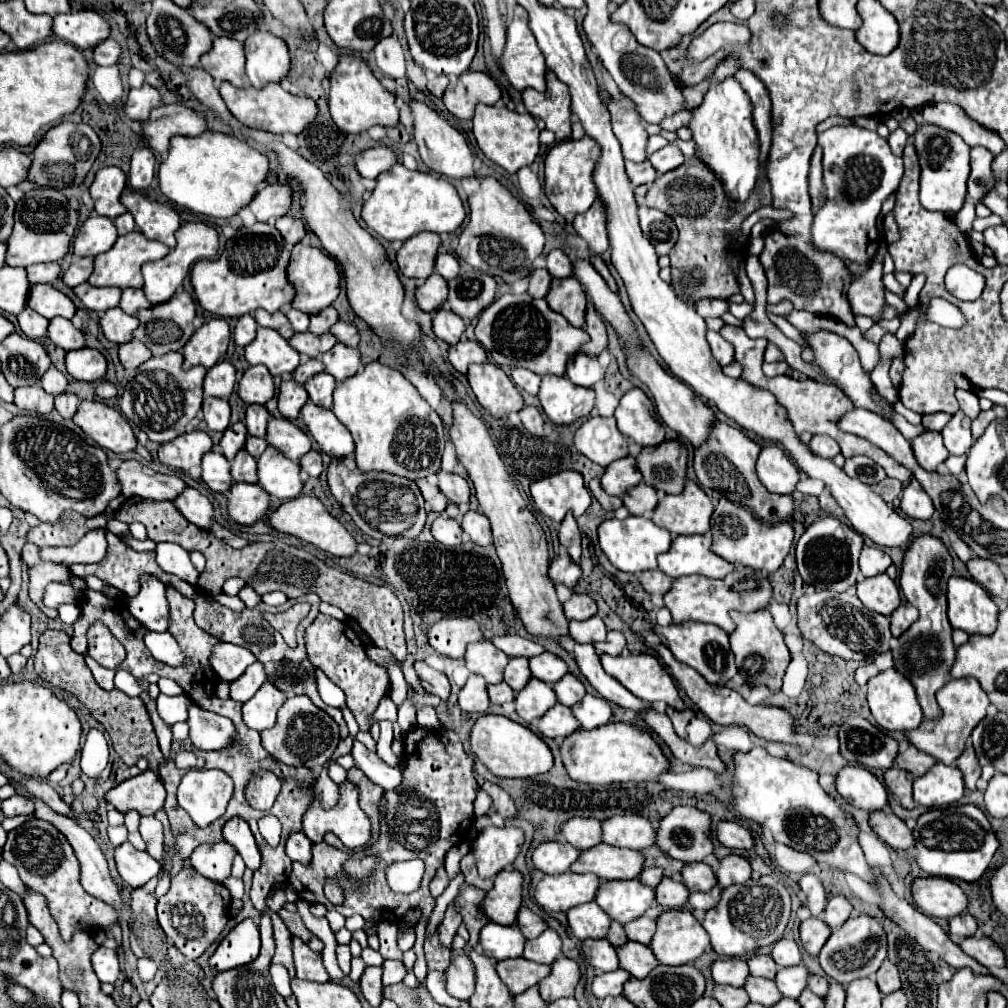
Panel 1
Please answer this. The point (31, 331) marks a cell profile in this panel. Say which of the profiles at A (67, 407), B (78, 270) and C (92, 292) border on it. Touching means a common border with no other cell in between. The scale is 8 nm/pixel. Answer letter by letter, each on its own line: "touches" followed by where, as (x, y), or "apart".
A: apart
B: apart
C: apart

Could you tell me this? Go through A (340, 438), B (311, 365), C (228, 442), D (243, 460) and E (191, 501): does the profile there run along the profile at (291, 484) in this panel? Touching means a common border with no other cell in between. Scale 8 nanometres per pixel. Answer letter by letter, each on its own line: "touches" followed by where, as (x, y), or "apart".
A: apart
B: apart
C: apart
D: touches (257, 470)
E: apart

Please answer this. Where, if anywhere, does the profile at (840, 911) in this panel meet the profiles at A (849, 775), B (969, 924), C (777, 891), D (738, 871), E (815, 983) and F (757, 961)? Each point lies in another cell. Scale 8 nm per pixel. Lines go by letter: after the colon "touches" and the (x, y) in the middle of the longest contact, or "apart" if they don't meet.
A: apart
B: apart
C: apart
D: apart
E: apart
F: apart

